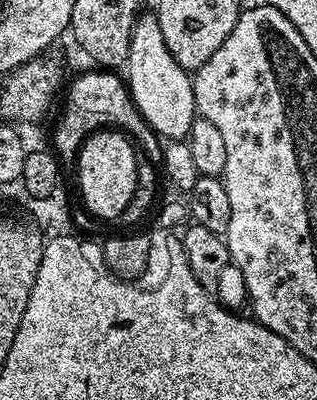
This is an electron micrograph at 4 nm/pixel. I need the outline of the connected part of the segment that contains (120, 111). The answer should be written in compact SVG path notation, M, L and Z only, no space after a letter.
M93 68L90 74L81 74L73 83L68 86L63 94L63 102L65 98L65 107L61 110L61 119L57 122L57 127L53 130L53 142L55 153L58 159L66 160L65 158L72 159L78 153L79 146L82 140L89 137L90 134L96 134L97 131L106 128L116 128L124 132L135 143L136 149L139 151L140 157L151 160L157 164L161 161L161 151L163 149L162 139L149 127L149 122L139 112L139 108L133 102L133 96L129 92L129 88L124 77L121 78L117 72L106 72L101 68Z

